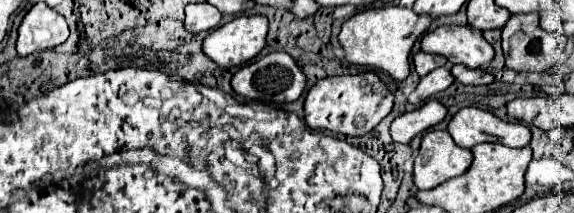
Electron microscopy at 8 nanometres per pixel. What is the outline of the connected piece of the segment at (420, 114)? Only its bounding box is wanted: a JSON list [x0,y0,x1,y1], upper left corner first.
[390,98,446,144]

